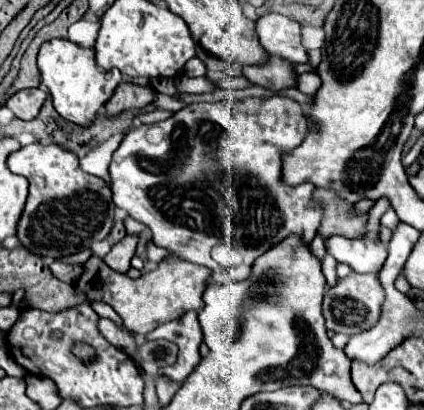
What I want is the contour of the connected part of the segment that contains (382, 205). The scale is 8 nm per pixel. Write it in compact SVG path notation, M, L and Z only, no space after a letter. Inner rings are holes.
M380 197L380 199L374 203L374 207L368 211L368 219L380 219L388 209L390 209L390 201L388 201L386 197Z

